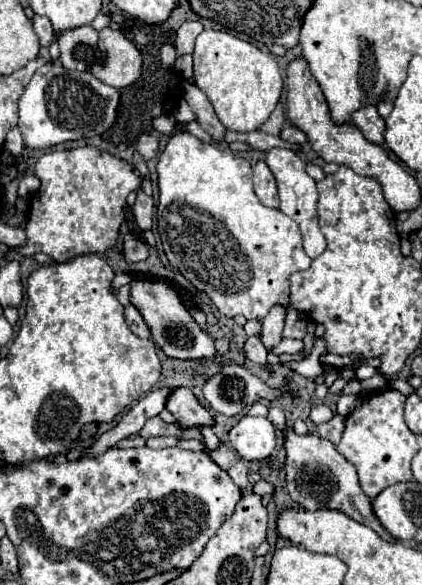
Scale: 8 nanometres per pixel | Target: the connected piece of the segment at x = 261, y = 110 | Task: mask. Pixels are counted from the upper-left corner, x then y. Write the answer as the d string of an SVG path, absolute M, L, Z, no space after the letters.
M203 30L197 36L193 70L193 82L207 94L221 124L235 132L259 130L275 110L283 92L283 78L275 58L221 30Z

